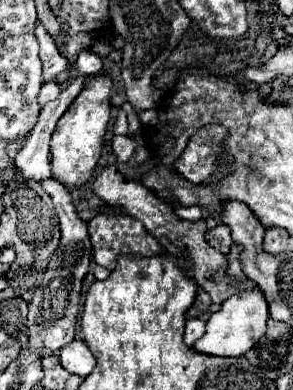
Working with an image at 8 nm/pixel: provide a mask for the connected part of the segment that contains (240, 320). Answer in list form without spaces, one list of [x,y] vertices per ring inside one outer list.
[[[258,286],[242,290],[230,296],[226,302],[222,302],[220,310],[210,316],[206,334],[194,344],[194,350],[212,356],[242,356],[258,342],[258,338],[262,338],[262,334],[266,332],[266,320],[268,320],[268,302],[262,290]]]

